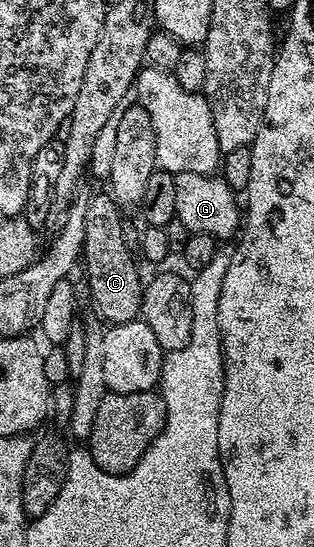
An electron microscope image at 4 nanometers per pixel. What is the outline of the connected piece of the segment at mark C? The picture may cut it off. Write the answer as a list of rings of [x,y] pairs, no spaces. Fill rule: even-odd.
[[[104,192],[88,198],[82,266],[88,269],[88,294],[101,314],[99,317],[114,326],[134,322],[141,317],[140,305],[145,288],[142,278],[140,282],[140,270],[136,267],[133,247],[132,250],[128,247],[128,238],[124,235],[124,218],[120,214],[123,214],[122,208],[111,193]]]

